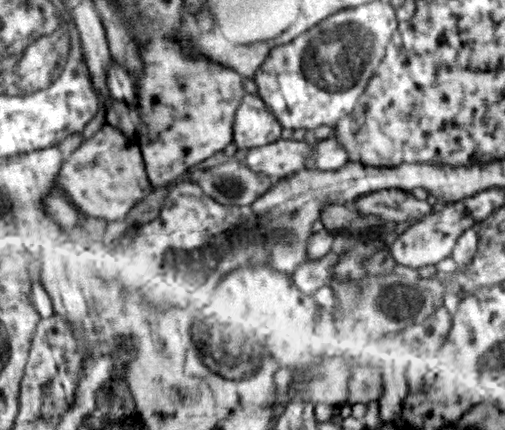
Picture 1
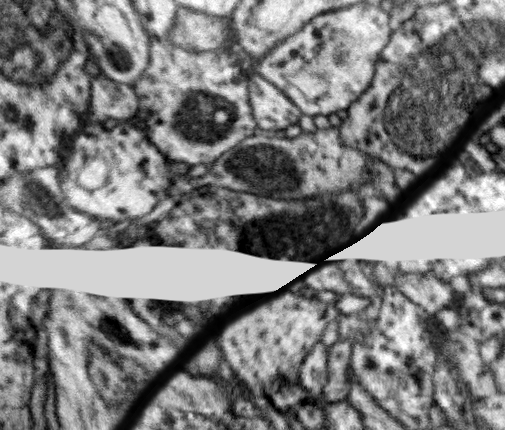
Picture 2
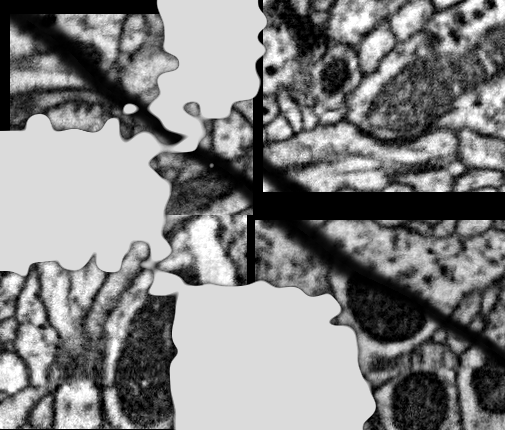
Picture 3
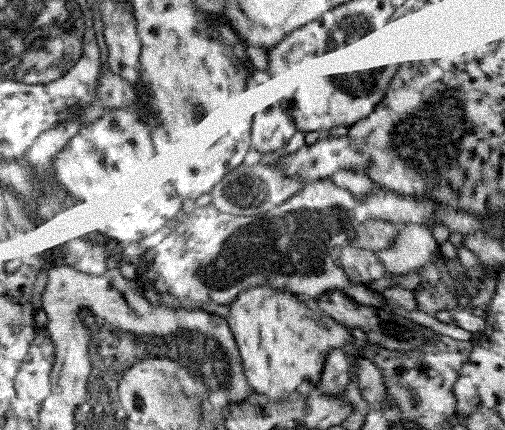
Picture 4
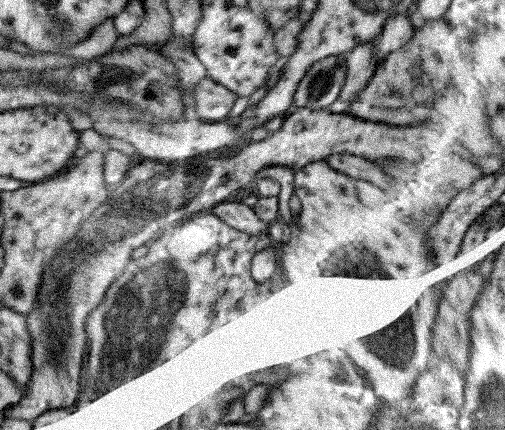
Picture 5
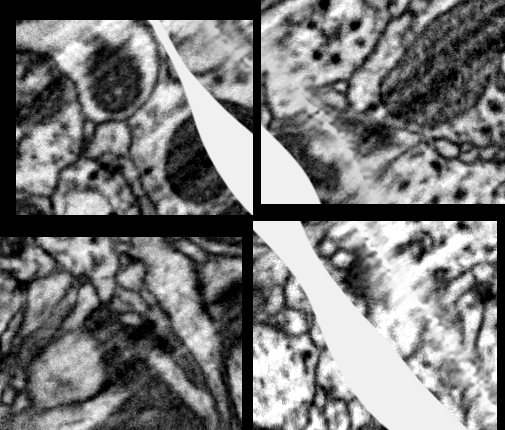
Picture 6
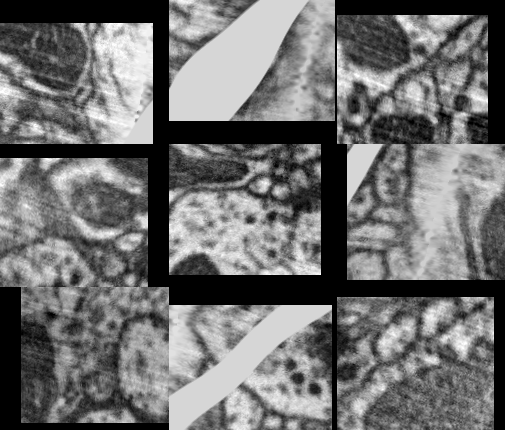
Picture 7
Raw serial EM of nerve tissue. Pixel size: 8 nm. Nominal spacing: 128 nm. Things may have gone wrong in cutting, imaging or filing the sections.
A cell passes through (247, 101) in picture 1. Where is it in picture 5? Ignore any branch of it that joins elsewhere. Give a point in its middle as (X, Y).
(216, 102)

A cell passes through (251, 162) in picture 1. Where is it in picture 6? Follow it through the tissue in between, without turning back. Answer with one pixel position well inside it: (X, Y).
(473, 65)

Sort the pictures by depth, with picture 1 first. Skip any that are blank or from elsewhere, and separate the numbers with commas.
1, 4, 2, 6, 7, 3, 5

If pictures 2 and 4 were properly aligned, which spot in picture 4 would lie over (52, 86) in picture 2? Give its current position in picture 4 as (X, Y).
(54, 77)

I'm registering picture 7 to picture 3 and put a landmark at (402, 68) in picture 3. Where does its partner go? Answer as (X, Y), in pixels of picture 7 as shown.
(413, 384)

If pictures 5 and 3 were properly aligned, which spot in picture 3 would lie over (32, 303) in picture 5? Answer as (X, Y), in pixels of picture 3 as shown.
(64, 306)

